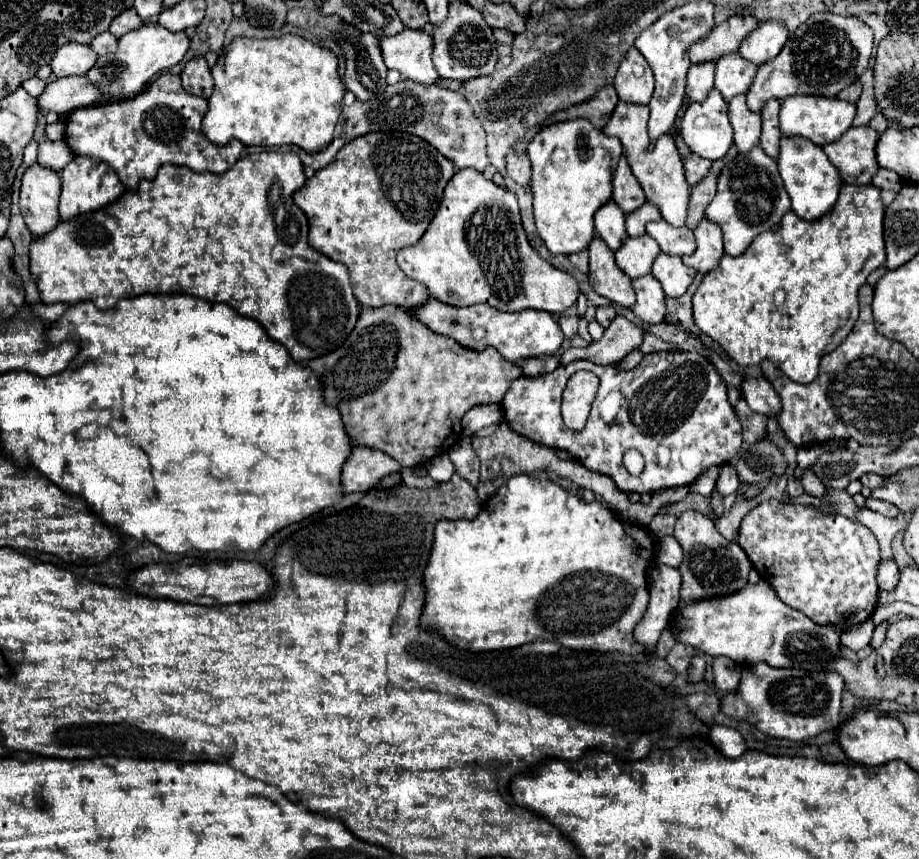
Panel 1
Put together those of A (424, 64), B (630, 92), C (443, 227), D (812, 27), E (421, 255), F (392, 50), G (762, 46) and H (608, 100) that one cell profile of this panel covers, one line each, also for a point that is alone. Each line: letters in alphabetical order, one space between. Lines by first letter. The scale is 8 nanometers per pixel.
A F
B
C E
D
G
H

